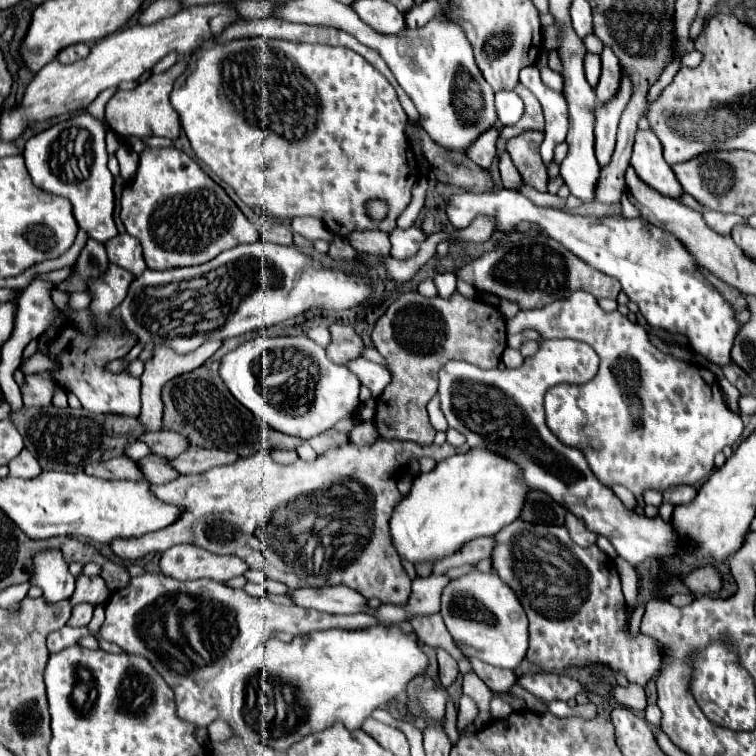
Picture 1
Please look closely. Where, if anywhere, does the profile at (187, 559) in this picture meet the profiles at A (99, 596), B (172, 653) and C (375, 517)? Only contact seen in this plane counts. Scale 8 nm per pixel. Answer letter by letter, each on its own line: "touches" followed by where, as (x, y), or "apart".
A: apart
B: touches (190, 579)
C: touches (208, 550)

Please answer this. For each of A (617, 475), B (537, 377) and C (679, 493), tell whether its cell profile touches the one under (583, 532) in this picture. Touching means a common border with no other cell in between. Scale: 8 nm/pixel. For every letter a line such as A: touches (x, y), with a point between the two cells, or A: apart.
A: apart
B: touches (583, 522)
C: apart

